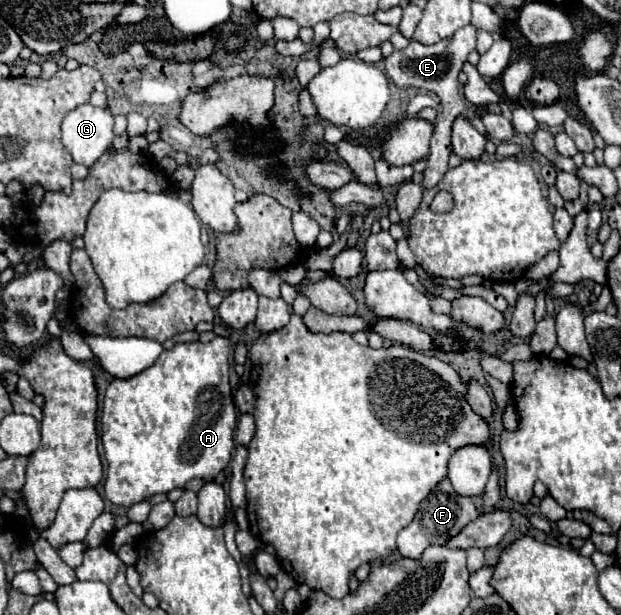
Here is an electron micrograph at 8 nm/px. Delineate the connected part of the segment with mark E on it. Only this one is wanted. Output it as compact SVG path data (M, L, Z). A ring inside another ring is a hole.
M467 24L463 28L459 28L453 36L431 44L431 46L423 46L417 44L415 40L405 48L405 50L393 50L393 54L385 60L385 70L387 76L401 88L421 88L421 90L429 90L435 92L441 100L441 114L435 122L435 132L431 138L431 156L427 158L427 170L423 172L423 188L433 188L441 182L441 178L447 172L447 160L451 154L451 126L453 120L463 112L465 108L465 100L461 96L459 90L459 80L457 74L461 72L463 64L467 62L467 56L471 50L475 50L475 42L477 42L477 26Z

